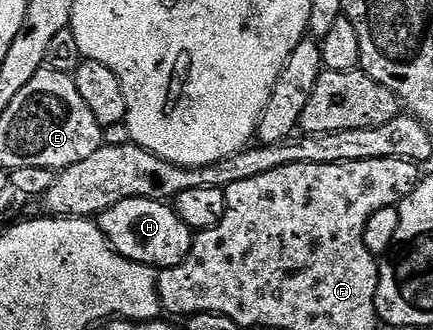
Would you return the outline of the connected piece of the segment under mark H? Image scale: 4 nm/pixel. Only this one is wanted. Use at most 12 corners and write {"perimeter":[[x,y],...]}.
{"perimeter":[[130,199],[97,217],[121,257],[181,265],[196,232],[158,199]]}

